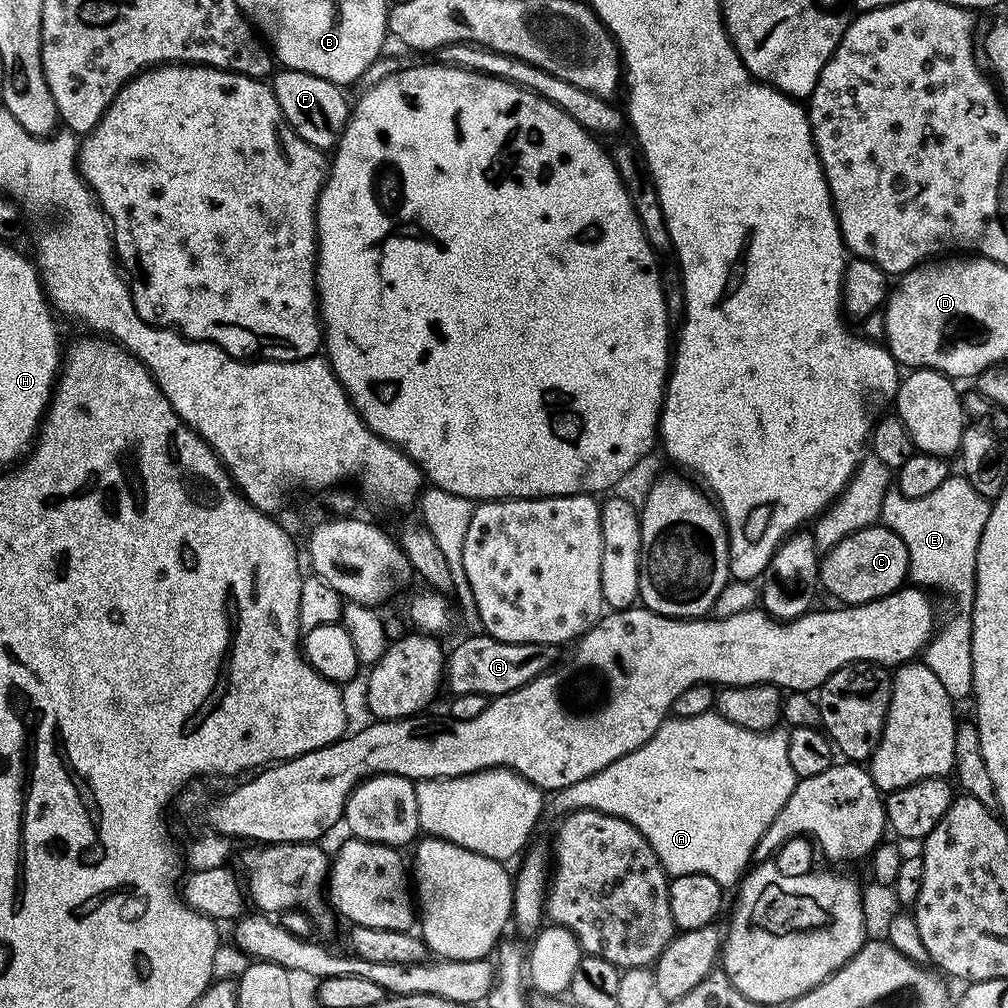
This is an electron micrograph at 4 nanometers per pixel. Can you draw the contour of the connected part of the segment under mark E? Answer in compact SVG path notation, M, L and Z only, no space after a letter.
M952 474L938 490L926 498L906 498L890 490L882 502L880 520L883 527L894 530L910 554L908 580L925 590L941 588L952 599L952 613L943 617L922 653L922 662L942 682L953 702L969 699L974 686L972 657L972 603L976 593L976 559L978 542L986 526L989 501L985 500L962 474Z

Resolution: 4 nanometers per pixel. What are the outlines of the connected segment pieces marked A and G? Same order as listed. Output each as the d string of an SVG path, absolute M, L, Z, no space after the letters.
M715 710L706 714L698 714L694 718L672 716L660 724L656 733L642 746L638 746L638 750L618 758L618 762L610 762L610 766L606 766L606 770L598 770L598 774L594 774L582 782L559 789L553 795L556 796L553 800L551 797L550 808L560 812L559 814L567 814L578 808L593 808L596 812L622 818L626 822L630 822L630 826L634 826L640 831L642 838L646 838L646 842L650 842L654 854L658 854L658 858L669 877L706 874L710 878L714 878L714 882L718 882L721 888L728 890L739 885L744 873L753 863L756 847L762 834L766 834L770 822L774 822L774 818L778 818L778 810L782 810L782 806L786 806L786 798L790 798L790 794L794 790L798 778L790 766L790 757L786 754L787 746L788 738L783 731L781 733L780 730L751 732L742 726L734 726L734 722L726 722L726 718L722 718L719 712Z
M465 635L456 649L446 656L446 688L452 696L482 694L489 698L505 696L538 678L557 663L557 649L547 644L502 642L493 636Z

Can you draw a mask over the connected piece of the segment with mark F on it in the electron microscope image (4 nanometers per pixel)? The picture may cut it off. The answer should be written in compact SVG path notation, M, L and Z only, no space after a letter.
M281 67L271 77L270 83L286 122L295 130L298 138L321 150L335 149L350 115L350 100L348 104L344 97L345 89L326 78L318 78L318 74L306 74L302 70L286 67Z

